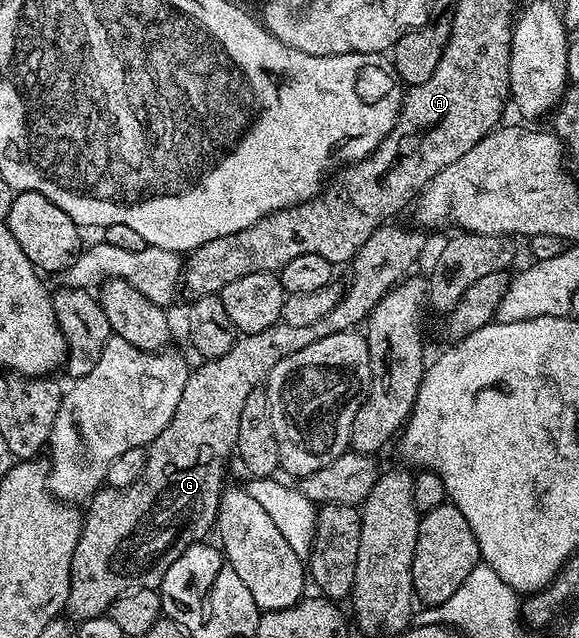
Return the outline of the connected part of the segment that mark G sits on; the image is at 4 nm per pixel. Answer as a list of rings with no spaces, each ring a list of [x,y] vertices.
[[[397,222],[383,224],[377,228],[375,234],[371,234],[371,238],[367,238],[367,242],[363,242],[361,249],[353,256],[351,261],[351,269],[353,268],[353,285],[351,285],[350,288],[346,287],[344,291],[342,291],[335,310],[331,310],[331,314],[323,314],[323,318],[319,322],[315,322],[311,326],[291,326],[284,322],[278,322],[272,324],[267,330],[259,330],[250,336],[242,335],[233,343],[231,350],[227,350],[227,354],[223,354],[214,360],[205,360],[201,362],[198,368],[196,365],[196,367],[190,371],[189,377],[187,378],[187,386],[183,386],[183,398],[179,402],[179,406],[175,406],[175,414],[171,418],[171,422],[167,422],[163,434],[159,434],[159,438],[155,438],[153,443],[148,445],[147,466],[143,470],[139,482],[135,482],[130,488],[110,488],[108,486],[102,486],[93,493],[91,499],[88,501],[87,507],[89,507],[89,509],[87,507],[84,509],[79,542],[75,546],[75,554],[71,558],[71,586],[69,587],[67,612],[68,615],[71,614],[74,616],[74,621],[80,622],[87,618],[106,615],[109,607],[115,602],[115,598],[119,598],[123,594],[127,594],[136,588],[160,589],[161,579],[167,574],[171,562],[175,562],[175,558],[179,558],[179,554],[183,554],[183,550],[187,550],[193,544],[202,543],[202,541],[208,537],[205,535],[207,535],[209,531],[210,533],[214,531],[218,516],[217,511],[220,506],[221,491],[223,489],[221,479],[225,476],[225,459],[231,456],[231,453],[236,449],[237,439],[239,438],[239,414],[243,414],[243,405],[247,402],[247,394],[251,394],[251,390],[258,388],[262,381],[268,377],[269,371],[271,371],[284,356],[290,356],[293,352],[303,350],[303,346],[311,346],[311,342],[315,342],[324,336],[347,332],[364,325],[373,312],[373,307],[376,306],[396,284],[401,283],[402,280],[410,275],[409,267],[420,258],[421,251],[425,248],[425,240],[420,236],[422,233],[420,231],[417,232],[412,232],[409,228],[400,228]]]

